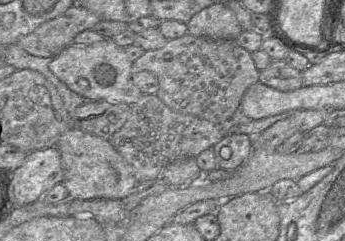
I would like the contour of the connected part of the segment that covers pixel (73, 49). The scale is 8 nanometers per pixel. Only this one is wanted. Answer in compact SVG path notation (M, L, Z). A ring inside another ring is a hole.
M112 38L88 45L72 43L54 57L49 69L86 100L132 105L143 95L132 81L133 62L127 57L124 47L118 46Z

